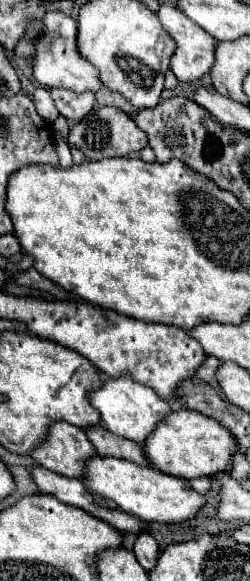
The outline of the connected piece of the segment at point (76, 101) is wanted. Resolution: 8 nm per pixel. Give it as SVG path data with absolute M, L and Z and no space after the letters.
M61 90L61 94L53 94L53 100L67 120L81 120L93 110L95 96L93 92L77 94L71 90Z

